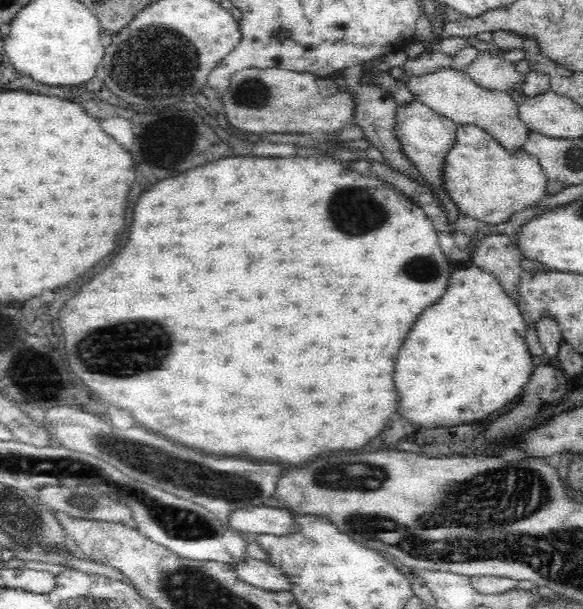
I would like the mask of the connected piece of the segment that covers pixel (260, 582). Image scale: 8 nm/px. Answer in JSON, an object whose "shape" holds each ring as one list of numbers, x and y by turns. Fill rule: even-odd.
{"shape":[[249,558,238,565,235,569,239,579,253,584,255,587,265,591,292,591,292,579,277,566]]}

